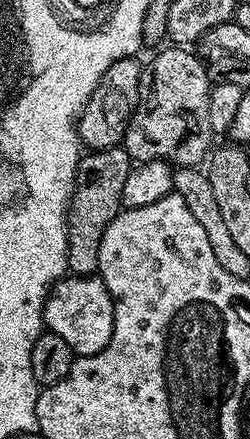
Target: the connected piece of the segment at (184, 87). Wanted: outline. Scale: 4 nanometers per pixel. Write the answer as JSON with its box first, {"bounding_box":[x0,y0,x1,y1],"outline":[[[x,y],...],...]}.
{"bounding_box":[123,45,215,167],"outline":[[[169,45],[169,48],[166,51],[158,50],[150,63],[147,63],[147,66],[142,70],[141,73],[141,96],[139,97],[139,101],[137,102],[137,108],[135,109],[135,113],[131,117],[131,121],[127,125],[127,133],[125,134],[125,138],[123,140],[123,146],[125,151],[128,153],[130,160],[134,164],[138,163],[150,163],[151,161],[155,161],[156,159],[163,159],[166,161],[172,161],[176,164],[177,167],[197,167],[200,164],[200,159],[204,160],[206,156],[210,154],[211,146],[209,147],[209,142],[215,139],[213,134],[213,130],[211,129],[211,116],[210,116],[210,106],[211,101],[209,100],[209,89],[211,86],[211,80],[209,77],[209,73],[206,67],[206,64],[203,62],[200,63],[199,60],[196,59],[195,56],[192,55],[192,50],[186,49],[181,45]]]}

